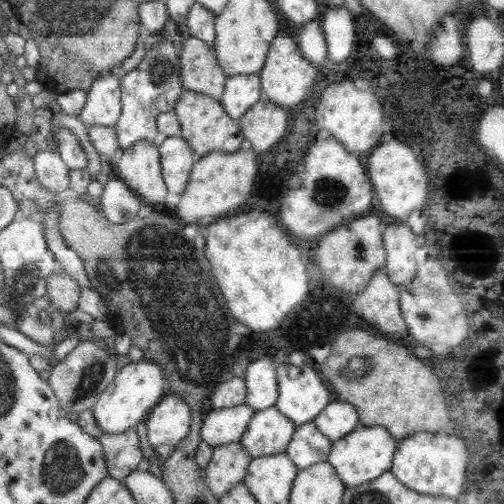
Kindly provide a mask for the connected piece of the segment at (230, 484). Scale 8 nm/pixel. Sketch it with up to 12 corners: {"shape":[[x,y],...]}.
{"shape":[[239,441],[213,447],[204,484],[221,498],[246,476]]}

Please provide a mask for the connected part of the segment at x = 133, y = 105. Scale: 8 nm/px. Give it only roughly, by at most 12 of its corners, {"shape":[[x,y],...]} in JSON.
{"shape":[[175,42],[122,76],[123,151],[158,142],[186,92]]}

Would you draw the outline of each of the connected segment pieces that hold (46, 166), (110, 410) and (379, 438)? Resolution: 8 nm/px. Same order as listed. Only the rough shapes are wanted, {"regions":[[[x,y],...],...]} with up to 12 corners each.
{"regions":[[[58,152],[33,158],[38,182],[59,194],[71,189]],[[125,361],[93,408],[106,434],[137,427],[165,396],[165,371]],[[359,425],[332,442],[325,461],[353,487],[389,471],[397,443]]]}

